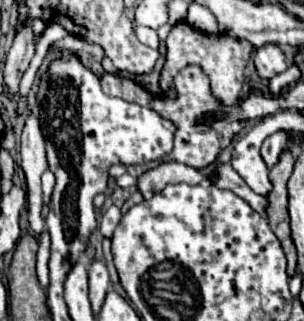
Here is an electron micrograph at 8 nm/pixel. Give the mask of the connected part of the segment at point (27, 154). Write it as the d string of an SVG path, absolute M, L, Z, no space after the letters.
M29 113L25 119L25 127L21 133L21 169L27 177L27 205L29 205L29 223L31 229L39 235L45 229L41 219L41 173L47 171L47 153L45 153L45 139L39 127L39 117Z

